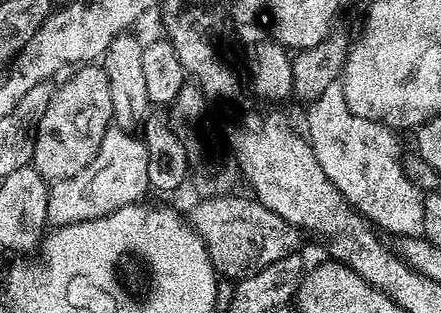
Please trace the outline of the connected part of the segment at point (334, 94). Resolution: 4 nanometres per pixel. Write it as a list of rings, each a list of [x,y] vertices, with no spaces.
[[[340,86],[325,89],[319,98],[307,105],[306,110],[308,110],[306,139],[312,145],[328,181],[343,194],[353,209],[377,229],[385,228],[386,231],[392,232],[393,237],[420,236],[424,226],[425,193],[408,175],[402,163],[402,156],[400,160],[400,150],[396,146],[397,133],[387,124],[378,124],[375,120],[354,115],[346,106],[344,90]]]

